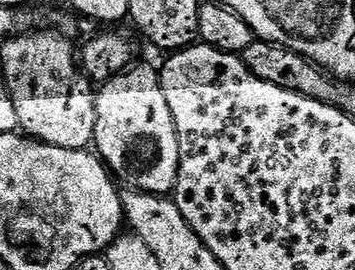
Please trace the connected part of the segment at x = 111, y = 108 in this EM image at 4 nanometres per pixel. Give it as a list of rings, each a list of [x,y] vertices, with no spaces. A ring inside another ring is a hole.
[[[132,64],[121,75],[98,86],[93,145],[99,160],[127,187],[140,193],[167,195],[174,190],[179,174],[177,127],[173,123],[173,111],[165,103],[165,91],[161,91],[159,69],[139,64]]]

